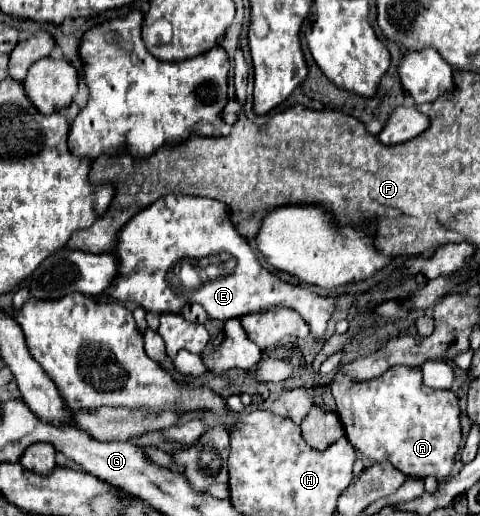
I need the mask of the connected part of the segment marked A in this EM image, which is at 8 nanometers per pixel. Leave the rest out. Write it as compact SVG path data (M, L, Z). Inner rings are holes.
M394 365L372 381L352 383L342 377L332 383L336 411L348 441L368 459L388 461L406 477L436 477L444 481L454 469L454 457L462 441L458 397L438 391L422 381L420 369Z

